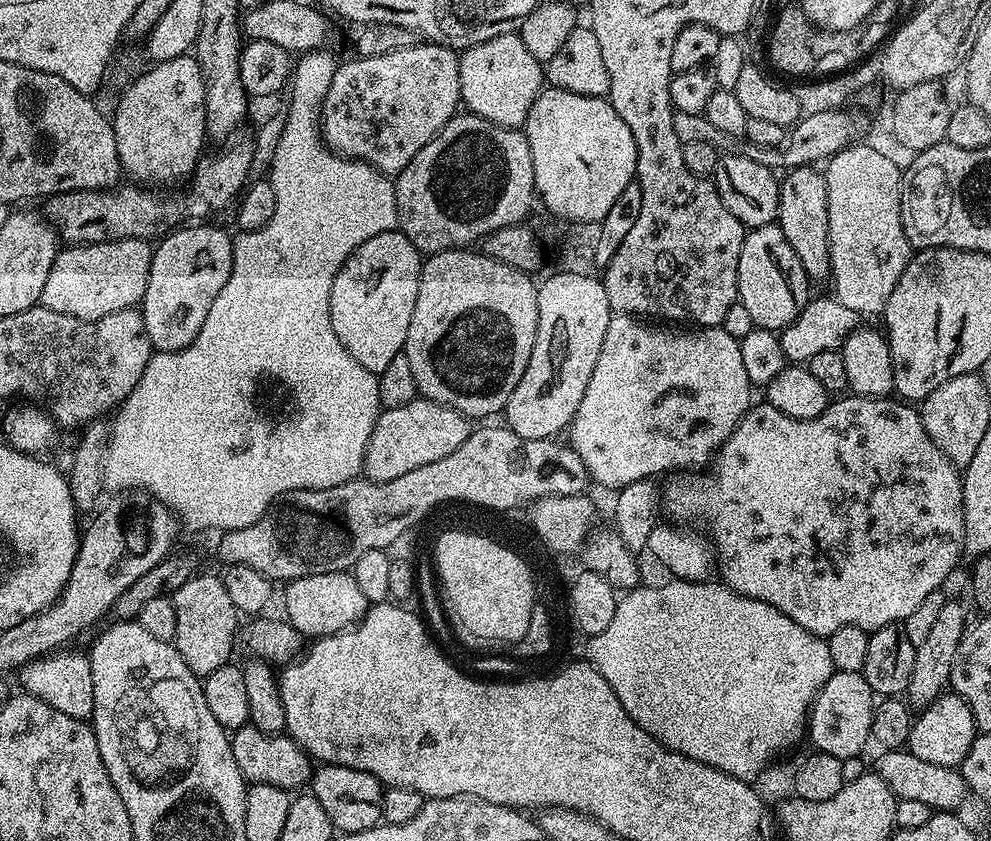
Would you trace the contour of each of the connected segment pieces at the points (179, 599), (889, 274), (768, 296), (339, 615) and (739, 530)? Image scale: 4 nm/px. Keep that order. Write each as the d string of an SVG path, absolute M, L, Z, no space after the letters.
M192 575L170 599L174 606L176 619L175 646L178 654L190 666L195 676L209 676L218 666L229 663L233 659L232 647L238 644L238 613L234 602L230 602L230 594L226 594L226 586L219 575Z
M857 142L831 157L824 172L830 214L830 285L842 306L861 314L880 314L894 286L898 286L898 278L902 278L902 270L906 270L914 249L902 230L899 211L901 165L864 143Z
M779 223L767 224L751 229L744 237L744 245L738 258L738 282L736 290L738 302L746 306L750 318L754 318L756 327L779 333L808 305L810 281L798 254L786 242Z
M351 571L330 574L310 574L306 578L287 581L284 592L284 612L288 623L305 638L333 636L360 623L370 605L366 594L354 582Z
M848 394L843 398L833 399L822 415L813 420L795 420L782 414L782 410L770 403L753 403L730 434L730 438L726 438L719 452L713 456L707 470L699 474L681 470L665 480L668 481L664 488L662 484L663 511L665 508L669 518L677 520L677 525L692 526L695 525L692 524L695 520L701 520L708 527L706 532L718 557L719 579L736 595L749 596L774 606L779 612L798 622L802 630L810 630L810 634L815 636L827 638L834 634L834 630L842 630L842 626L858 626L871 634L887 624L899 625L910 614L914 614L914 610L918 610L922 602L926 602L926 597L945 587L943 584L955 570L956 563L964 552L964 481L961 469L954 467L950 458L946 458L946 454L942 454L942 450L934 446L930 434L926 434L926 426L922 426L919 411L911 403L901 402L896 398Z

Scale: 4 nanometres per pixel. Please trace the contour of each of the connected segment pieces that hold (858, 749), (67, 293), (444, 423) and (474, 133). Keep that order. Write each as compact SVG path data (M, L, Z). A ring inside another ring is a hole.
M833 671L831 678L824 684L823 692L819 692L816 701L812 703L812 710L806 721L806 740L812 743L811 747L817 752L834 754L839 760L846 760L851 756L860 756L863 753L864 743L869 743L872 734L872 710L874 707L874 693L870 685L858 672Z
M111 240L110 242L102 242L101 244L81 244L79 246L68 246L57 251L54 266L50 266L50 275L46 277L46 286L42 286L42 294L40 295L40 304L50 310L58 310L58 314L70 314L79 320L101 320L106 318L106 314L114 314L123 308L137 307L143 301L146 294L146 282L150 278L150 262L154 251L153 245L147 240Z
M417 398L406 406L384 408L370 434L363 475L378 482L402 478L402 474L410 474L410 470L418 470L418 466L426 466L430 462L438 462L438 458L446 458L446 454L454 454L454 450L466 442L472 430L469 417L433 400Z
M457 114L453 116L450 122L446 122L446 126L434 139L426 142L426 146L422 146L422 150L418 150L418 154L414 154L410 166L406 166L406 170L402 170L400 175L395 177L394 187L396 190L396 223L399 231L403 232L406 238L410 238L410 242L421 254L435 254L437 252L467 249L469 246L482 241L485 236L492 235L504 227L519 225L524 220L522 219L523 216L531 210L532 200L534 204L536 183L534 182L534 166L530 158L528 139L524 137L523 131L491 124L480 116Z

